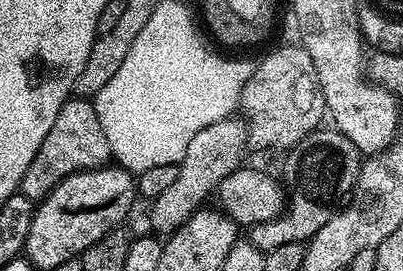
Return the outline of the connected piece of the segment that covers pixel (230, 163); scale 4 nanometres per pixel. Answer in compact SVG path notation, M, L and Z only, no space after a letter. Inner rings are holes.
M230 116L215 124L207 124L203 132L198 132L187 152L177 166L177 175L163 196L152 199L149 210L149 222L153 225L152 233L157 236L174 234L196 210L202 209L209 197L242 165L241 153L247 147L247 127L240 117Z

